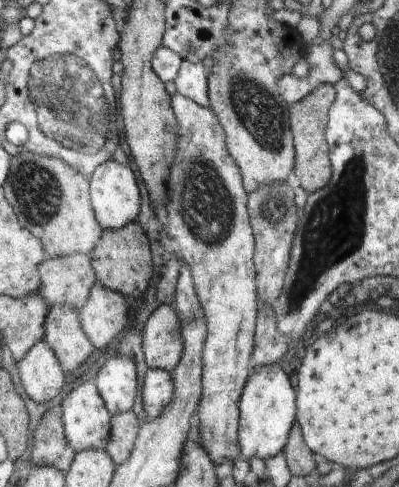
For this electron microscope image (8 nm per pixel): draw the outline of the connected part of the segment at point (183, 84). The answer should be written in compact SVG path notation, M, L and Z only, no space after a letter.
M185 61L174 80L177 86L176 94L187 97L199 106L210 107L208 99L208 69L201 62Z

